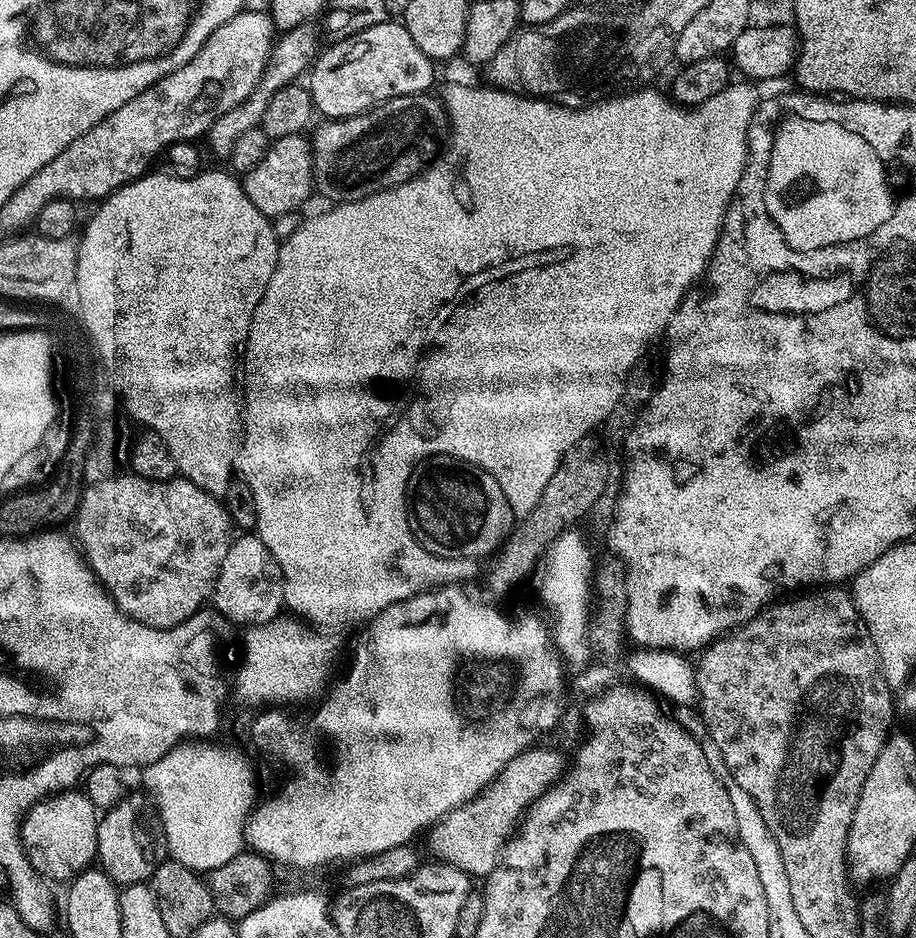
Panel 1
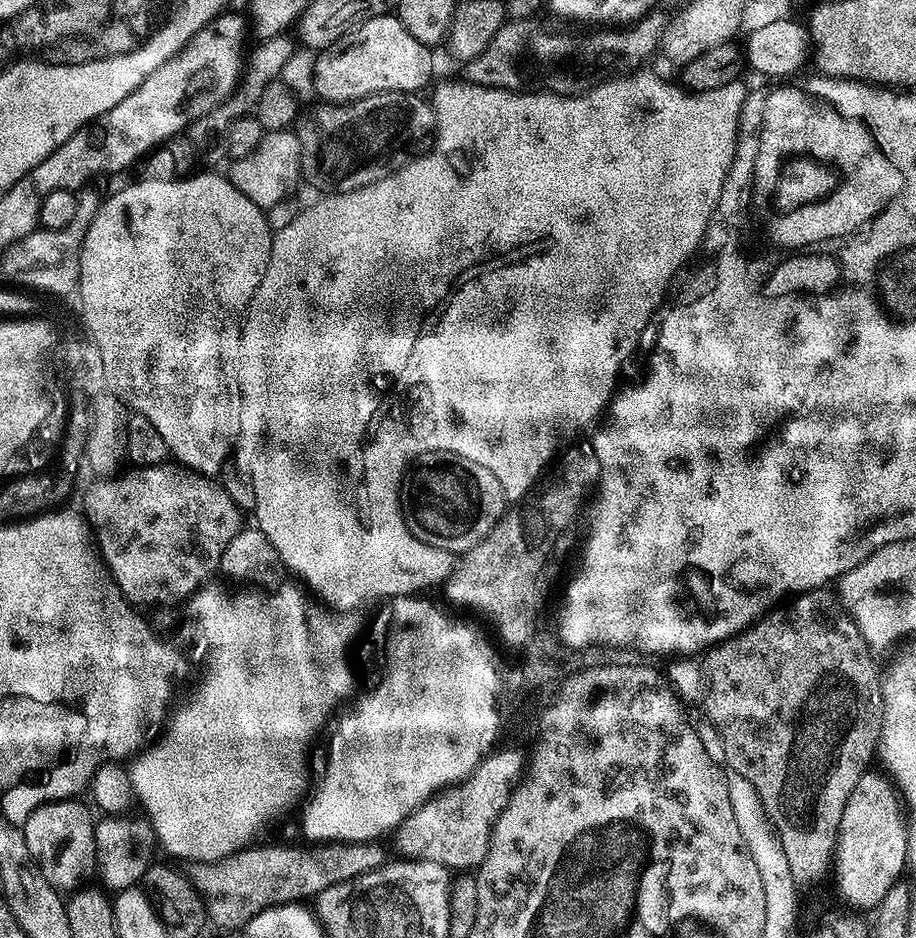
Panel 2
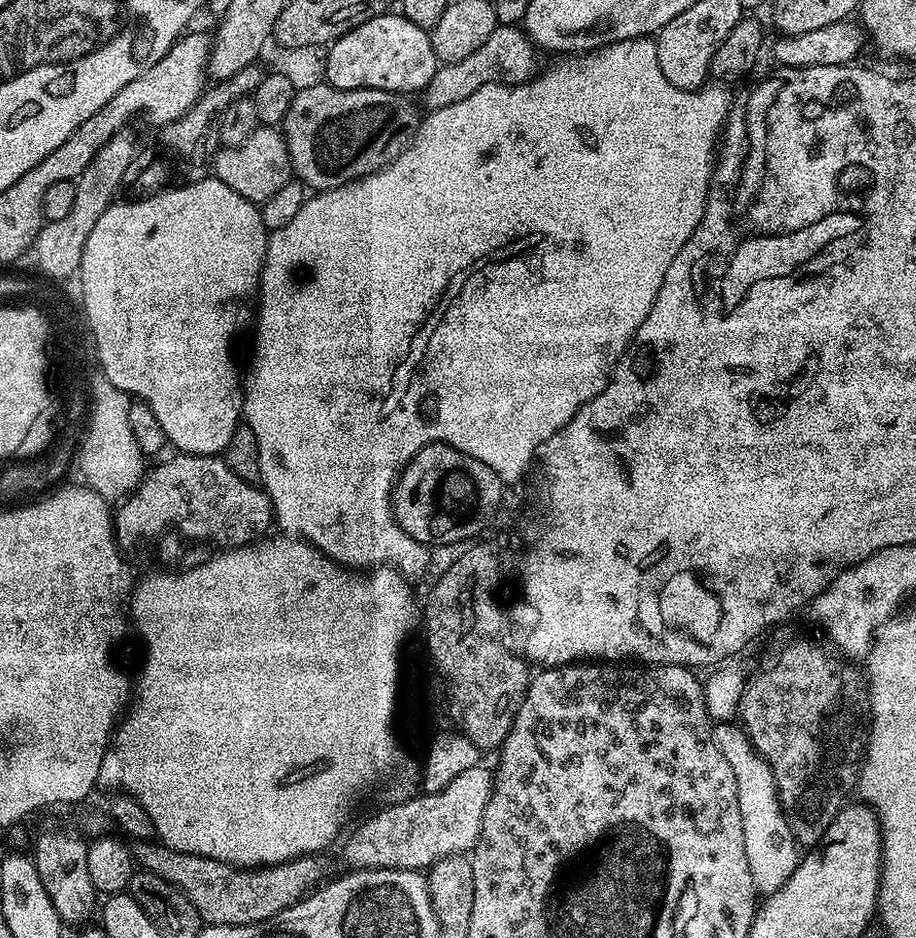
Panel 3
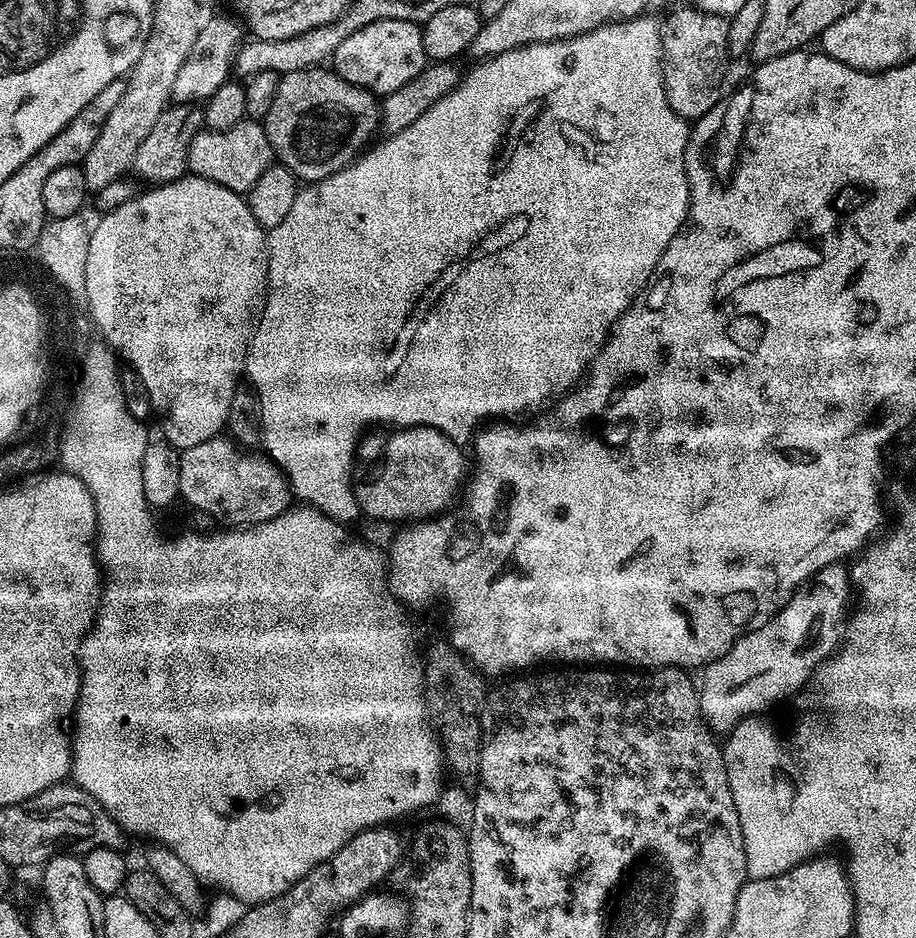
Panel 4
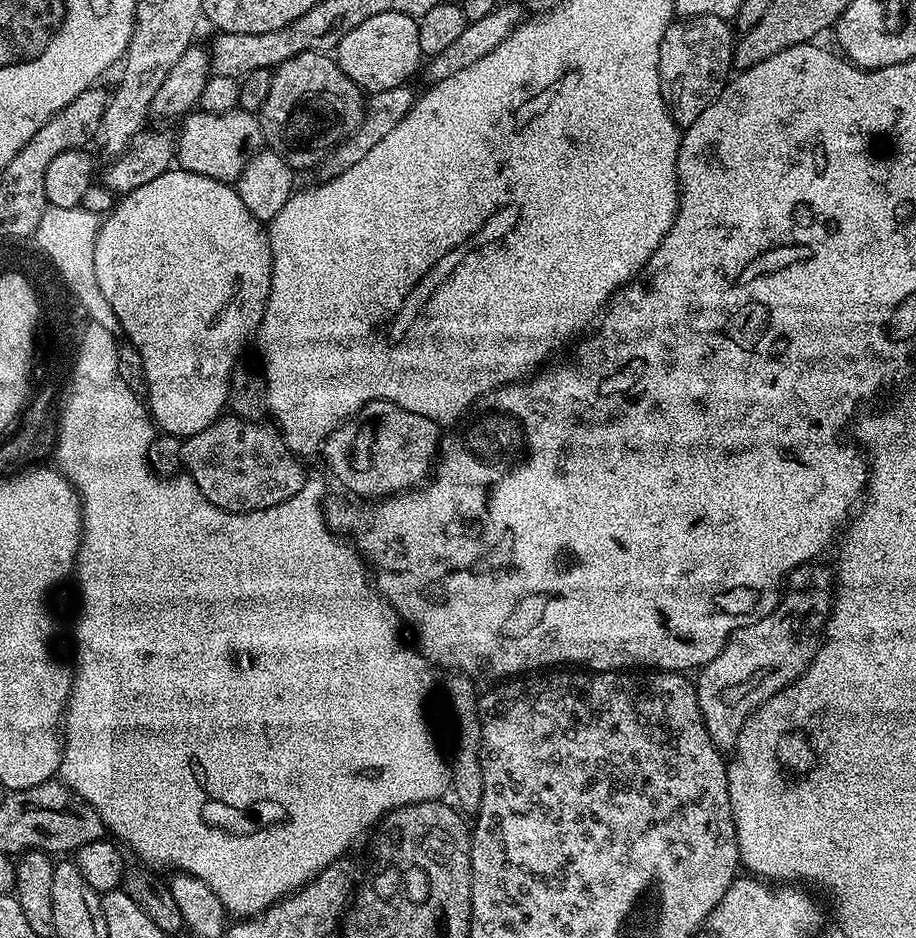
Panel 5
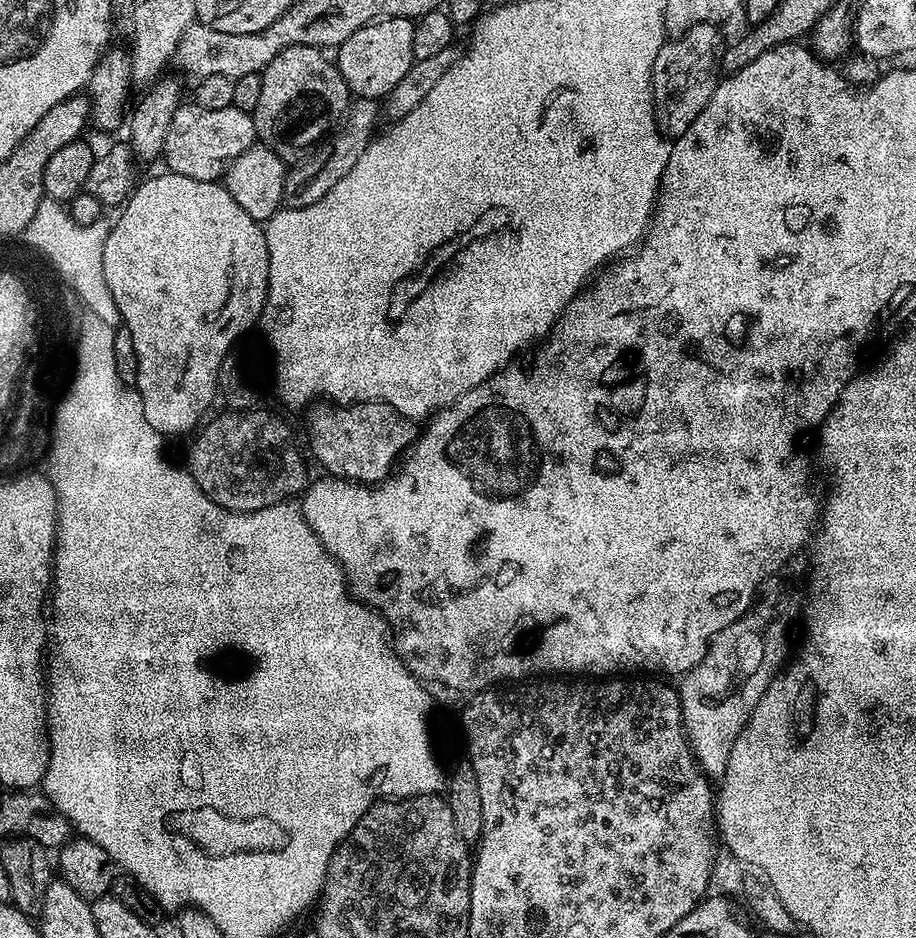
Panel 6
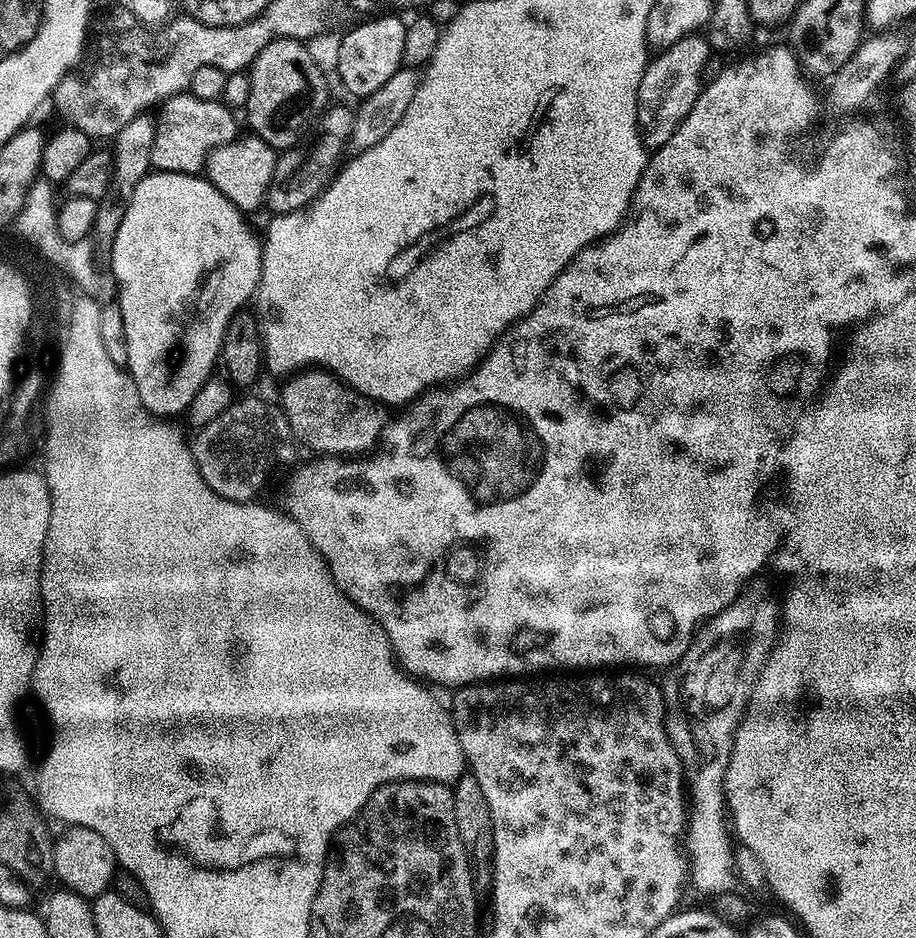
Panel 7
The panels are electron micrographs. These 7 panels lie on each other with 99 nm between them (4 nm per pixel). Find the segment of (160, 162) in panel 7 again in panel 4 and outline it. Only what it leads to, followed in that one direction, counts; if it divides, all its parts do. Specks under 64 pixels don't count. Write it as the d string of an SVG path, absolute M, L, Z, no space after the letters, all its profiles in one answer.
M251 118L228 132L197 132L188 151L188 172L193 177L218 182L220 188L234 190L238 194L247 194L273 163L274 153L266 138L264 125Z

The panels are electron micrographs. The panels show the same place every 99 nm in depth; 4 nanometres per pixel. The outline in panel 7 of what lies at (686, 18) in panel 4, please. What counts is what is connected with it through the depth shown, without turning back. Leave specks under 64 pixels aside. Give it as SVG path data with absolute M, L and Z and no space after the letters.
M693 34L682 38L678 42L674 42L674 46L657 51L649 59L648 68L642 74L642 82L638 86L638 106L636 107L636 121L640 127L642 143L649 150L661 148L666 142L670 142L674 130L678 130L678 126L690 114L694 102L700 97L699 78L701 77L702 66L710 57L709 41L705 37L703 40L702 37L703 35Z

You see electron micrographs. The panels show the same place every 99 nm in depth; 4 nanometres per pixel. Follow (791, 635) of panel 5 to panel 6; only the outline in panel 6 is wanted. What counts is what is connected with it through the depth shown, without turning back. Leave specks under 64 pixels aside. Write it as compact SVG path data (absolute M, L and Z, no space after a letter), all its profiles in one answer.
M767 588L759 593L758 599L743 616L712 637L702 662L690 669L678 684L680 719L688 747L700 771L708 778L723 777L738 734L742 734L754 706L758 706L772 677L785 663L788 627L795 616L797 619L798 604L782 589Z

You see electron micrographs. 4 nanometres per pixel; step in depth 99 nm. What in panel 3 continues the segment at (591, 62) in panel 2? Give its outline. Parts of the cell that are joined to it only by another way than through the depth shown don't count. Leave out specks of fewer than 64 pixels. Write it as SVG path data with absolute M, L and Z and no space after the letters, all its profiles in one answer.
M501 24L474 50L453 64L441 63L437 67L434 78L424 87L422 99L425 109L435 110L442 106L450 106L454 102L462 102L462 98L470 98L474 90L487 84L526 84L533 76L537 75L536 54L538 48L528 37L523 27L510 24Z

